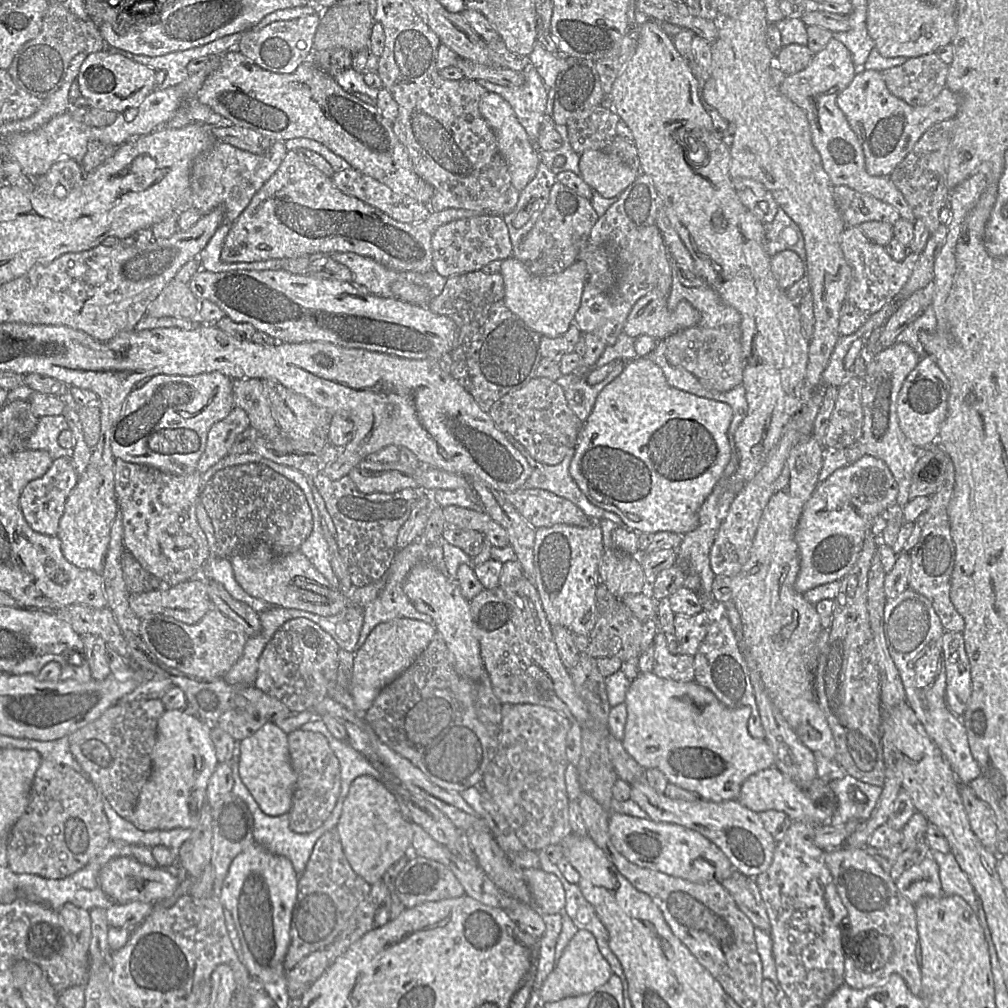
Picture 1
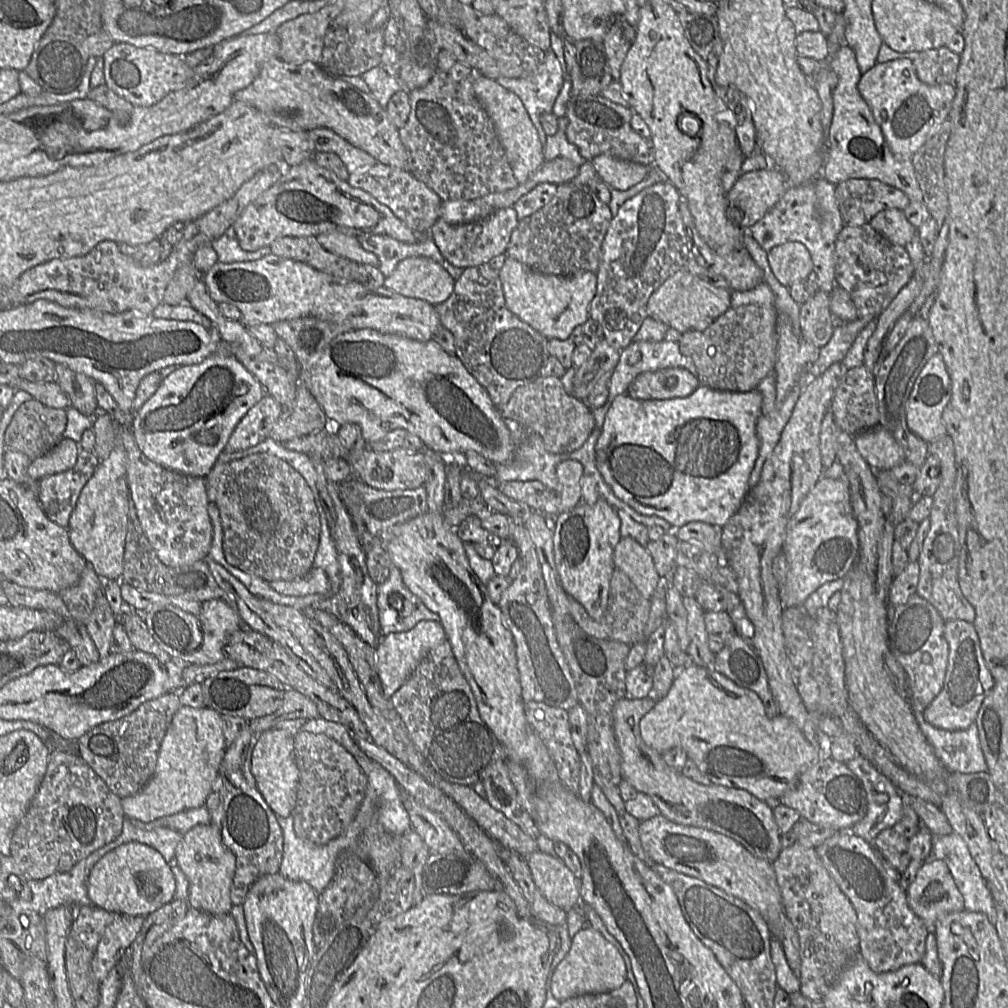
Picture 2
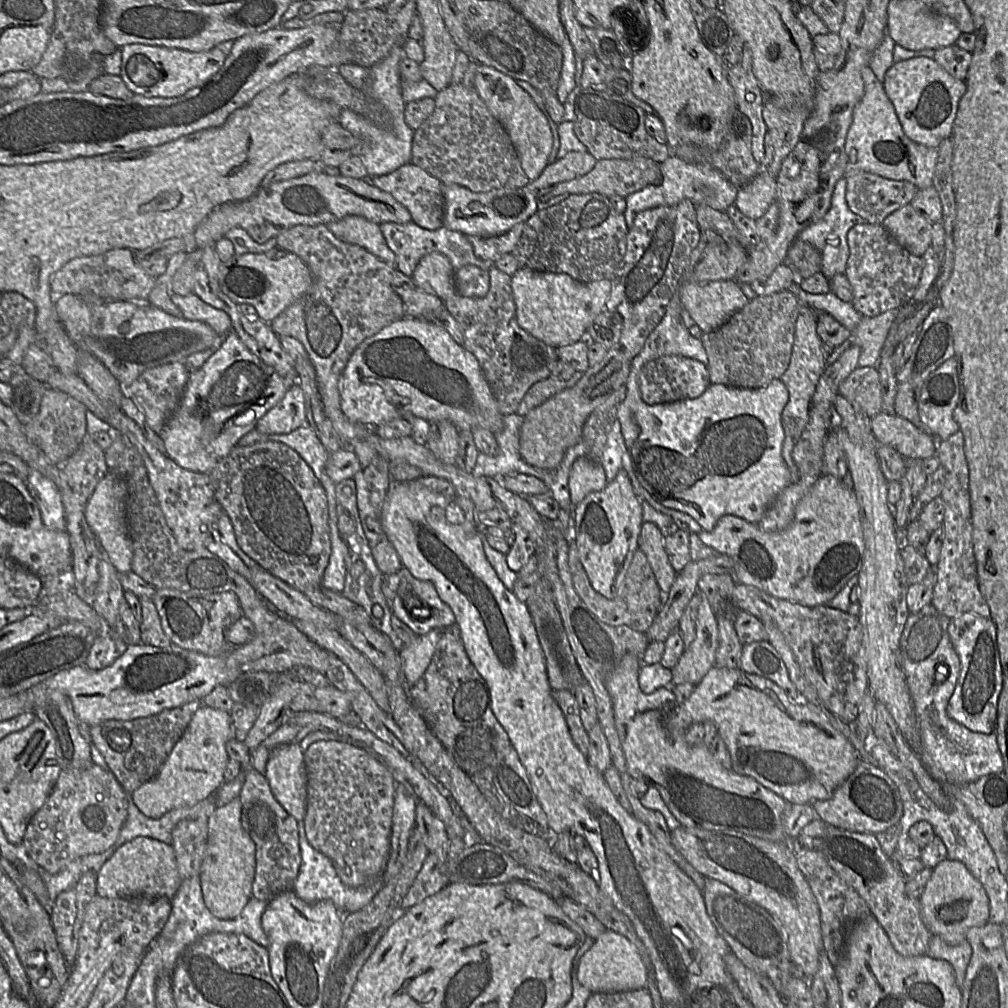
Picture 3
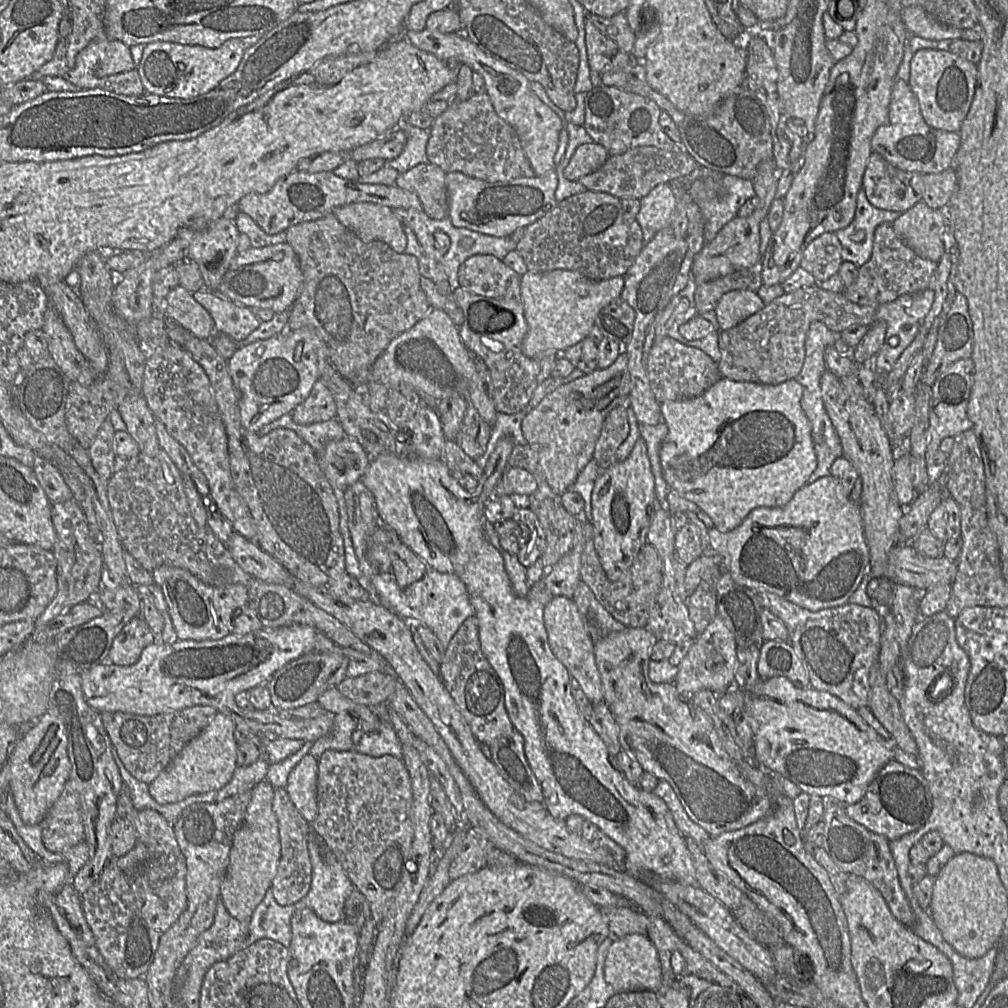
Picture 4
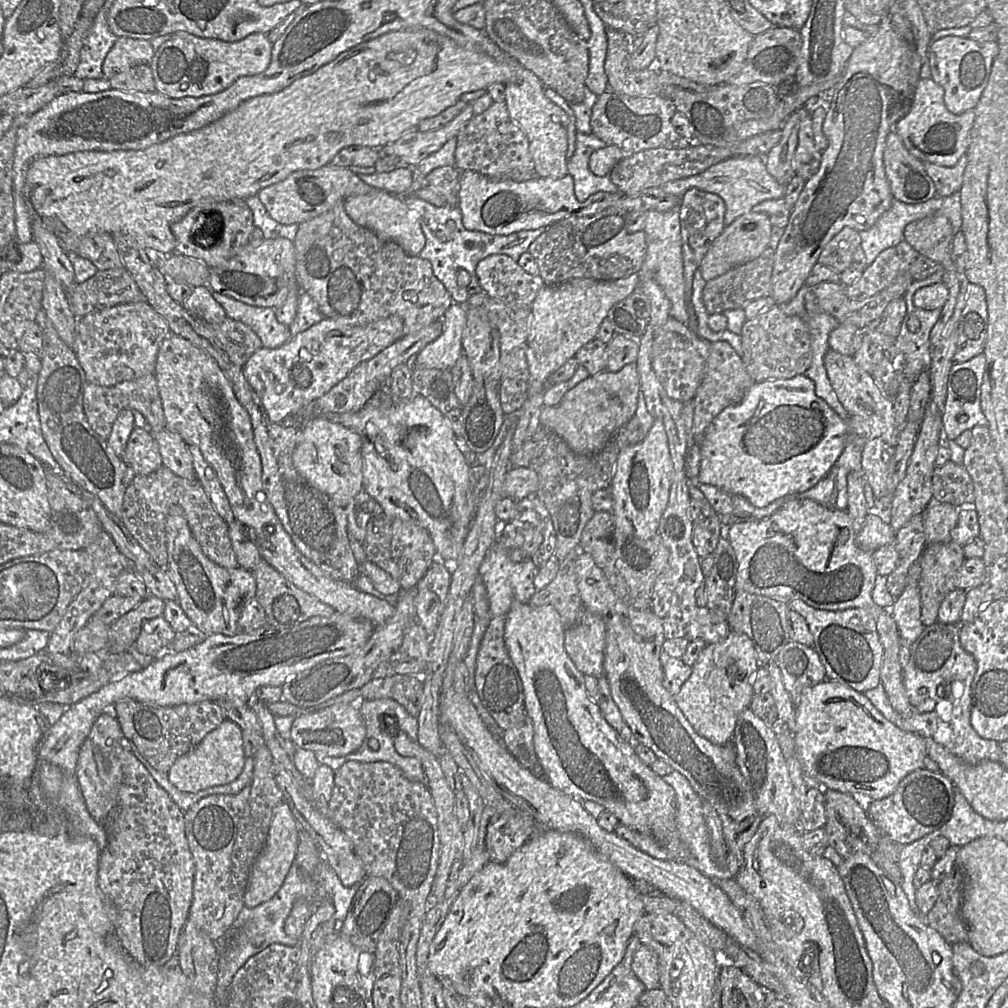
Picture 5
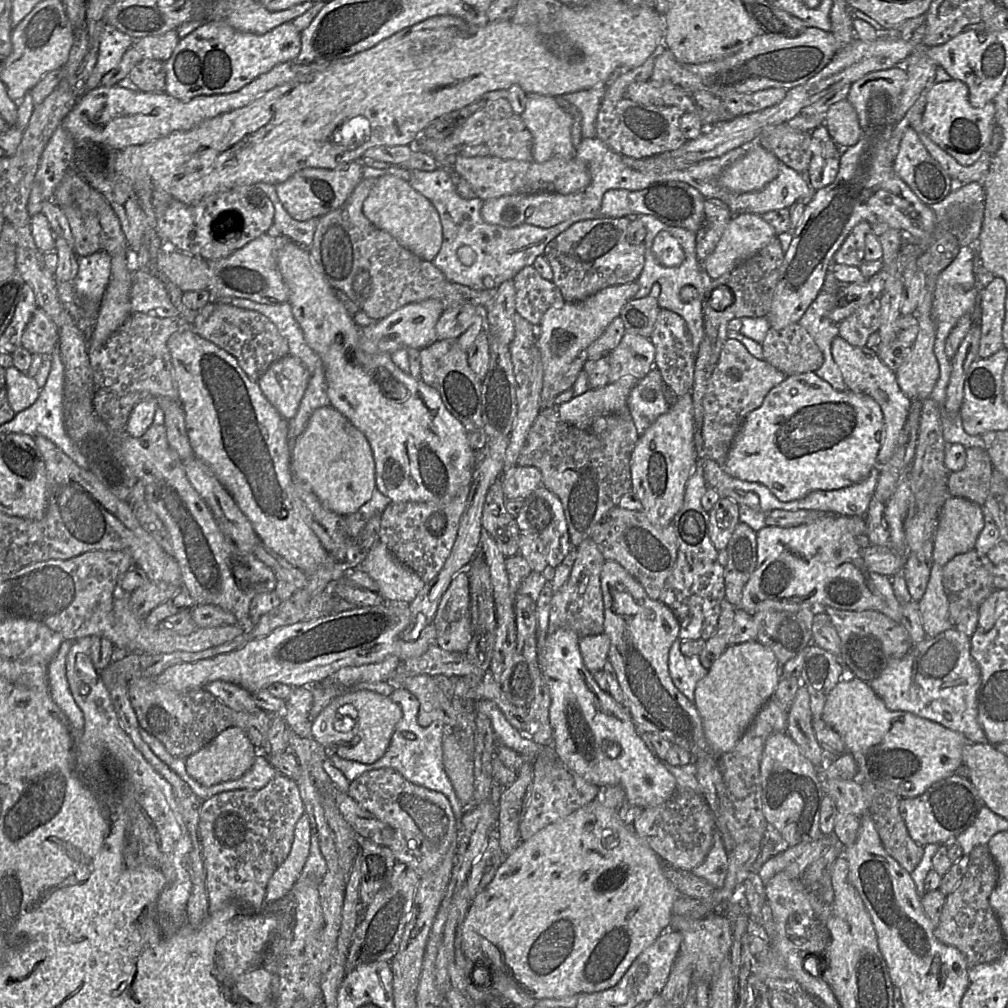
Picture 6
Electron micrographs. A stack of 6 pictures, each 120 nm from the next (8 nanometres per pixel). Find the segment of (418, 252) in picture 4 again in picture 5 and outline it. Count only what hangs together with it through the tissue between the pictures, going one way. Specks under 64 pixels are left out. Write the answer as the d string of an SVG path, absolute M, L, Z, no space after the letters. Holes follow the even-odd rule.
M415 171L411 188L404 200L408 209L419 218L426 238L425 246L419 256L431 263L434 275L443 283L455 303L464 305L470 295L474 293L470 288L459 287L457 276L461 269L469 272L469 274L475 274L478 262L492 254L505 254L517 261L521 254L527 252L533 241L547 228L521 230L508 235L492 235L482 231L468 230L463 226L462 213L457 205L438 207L413 195L417 190L426 186L426 175ZM448 220L454 221L455 227L448 236L444 236L439 224L444 224Z

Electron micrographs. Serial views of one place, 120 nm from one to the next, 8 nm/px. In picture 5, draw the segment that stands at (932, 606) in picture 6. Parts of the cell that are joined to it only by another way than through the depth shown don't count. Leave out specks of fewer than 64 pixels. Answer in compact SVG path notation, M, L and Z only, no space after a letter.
M917 581L907 584L890 608L899 629L902 645L912 644L926 627L921 621L921 601Z

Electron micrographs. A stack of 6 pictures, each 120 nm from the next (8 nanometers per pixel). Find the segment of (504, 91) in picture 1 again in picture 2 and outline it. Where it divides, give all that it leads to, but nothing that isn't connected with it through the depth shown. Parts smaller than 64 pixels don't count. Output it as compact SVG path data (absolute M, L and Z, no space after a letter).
M547 51L537 71L525 78L499 77L496 81L519 96L529 117L537 129L543 152L547 135L541 124L541 116L553 110L554 102L564 82L561 64L552 51Z

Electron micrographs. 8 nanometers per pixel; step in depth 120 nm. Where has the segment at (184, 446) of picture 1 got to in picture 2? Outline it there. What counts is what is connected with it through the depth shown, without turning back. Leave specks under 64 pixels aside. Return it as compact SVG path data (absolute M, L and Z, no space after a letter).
M218 351L198 364L177 367L163 377L157 391L132 414L129 427L137 446L151 461L184 475L206 478L237 424L266 394L259 381L234 355Z

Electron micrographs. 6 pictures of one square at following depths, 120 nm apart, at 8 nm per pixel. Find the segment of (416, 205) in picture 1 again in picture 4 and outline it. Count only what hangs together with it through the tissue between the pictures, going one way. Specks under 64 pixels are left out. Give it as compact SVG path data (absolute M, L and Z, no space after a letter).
M421 163L401 173L395 186L416 193L423 211L430 218L441 220L449 213L446 175L447 173L435 164Z

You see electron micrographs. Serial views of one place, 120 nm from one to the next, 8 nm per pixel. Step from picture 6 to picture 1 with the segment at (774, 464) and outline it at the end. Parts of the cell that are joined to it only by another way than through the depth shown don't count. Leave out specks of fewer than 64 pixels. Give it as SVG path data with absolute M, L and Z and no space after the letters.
M636 356L628 361L622 372L598 394L594 407L583 422L574 451L571 456L568 472L587 500L594 506L603 509L605 514L600 520L608 519L618 527L636 534L673 532L685 534L698 526L698 511L707 497L724 475L724 471L732 458L732 445L728 430L734 413L730 405L711 400L671 387L661 368L647 356Z

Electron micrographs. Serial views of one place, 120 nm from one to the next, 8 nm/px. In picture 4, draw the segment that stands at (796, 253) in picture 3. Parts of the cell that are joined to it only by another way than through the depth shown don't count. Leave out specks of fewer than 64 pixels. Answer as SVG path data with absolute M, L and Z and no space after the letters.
M827 232L815 238L805 248L800 267L822 282L838 273L843 259L842 245L835 232Z

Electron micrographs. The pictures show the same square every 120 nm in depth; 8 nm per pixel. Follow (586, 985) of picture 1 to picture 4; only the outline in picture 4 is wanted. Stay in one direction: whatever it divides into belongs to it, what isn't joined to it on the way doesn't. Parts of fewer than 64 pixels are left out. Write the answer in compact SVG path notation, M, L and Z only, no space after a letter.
M629 934L613 941L608 947L604 960L604 977L616 992L657 991L661 985L661 975L657 949L646 935Z

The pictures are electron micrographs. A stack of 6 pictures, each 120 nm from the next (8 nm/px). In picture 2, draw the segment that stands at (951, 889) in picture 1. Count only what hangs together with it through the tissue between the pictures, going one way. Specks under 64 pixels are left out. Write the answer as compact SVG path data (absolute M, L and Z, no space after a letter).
M953 831L945 836L932 837L932 849L928 860L942 860L949 868L954 882L963 896L965 909L985 914L994 924L997 919L994 900L963 838Z

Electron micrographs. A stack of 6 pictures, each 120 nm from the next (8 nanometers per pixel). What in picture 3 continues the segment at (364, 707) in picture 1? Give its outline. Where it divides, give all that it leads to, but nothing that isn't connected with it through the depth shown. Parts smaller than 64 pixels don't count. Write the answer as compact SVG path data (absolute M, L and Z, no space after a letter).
M432 629L425 635L417 636L410 644L399 649L401 667L409 689L425 674L442 634L443 629Z

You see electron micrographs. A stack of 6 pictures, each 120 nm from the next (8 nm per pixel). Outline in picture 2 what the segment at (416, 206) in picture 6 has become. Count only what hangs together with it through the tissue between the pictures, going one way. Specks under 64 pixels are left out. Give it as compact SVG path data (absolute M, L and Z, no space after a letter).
M332 232L321 234L317 237L321 246L335 254L359 264L378 266L378 257L361 246L356 235Z

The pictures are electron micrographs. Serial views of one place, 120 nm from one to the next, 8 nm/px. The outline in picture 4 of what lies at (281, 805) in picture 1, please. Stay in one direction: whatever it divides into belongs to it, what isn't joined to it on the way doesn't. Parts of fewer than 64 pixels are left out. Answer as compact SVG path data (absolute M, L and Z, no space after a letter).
M306 754L289 773L285 787L292 803L309 824L318 812L317 774L317 759Z

